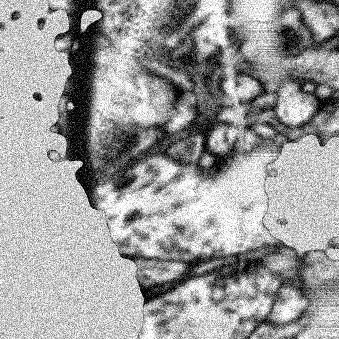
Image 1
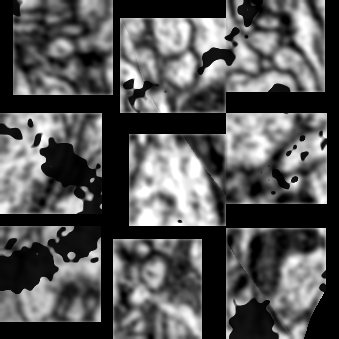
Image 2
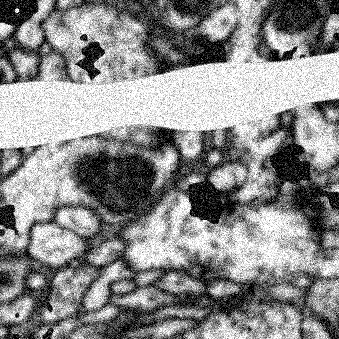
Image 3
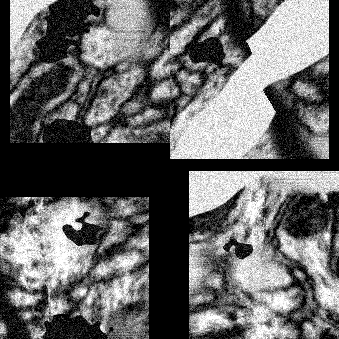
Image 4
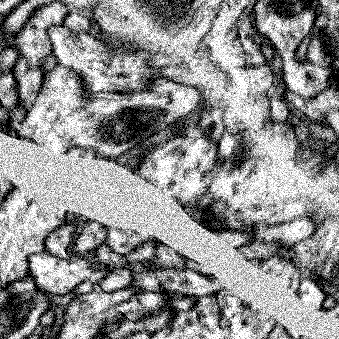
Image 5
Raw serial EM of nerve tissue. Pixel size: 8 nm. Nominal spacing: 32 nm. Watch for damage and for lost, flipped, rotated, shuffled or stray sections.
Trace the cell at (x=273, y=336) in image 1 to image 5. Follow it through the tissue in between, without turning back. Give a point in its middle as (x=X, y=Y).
(x=278, y=335)

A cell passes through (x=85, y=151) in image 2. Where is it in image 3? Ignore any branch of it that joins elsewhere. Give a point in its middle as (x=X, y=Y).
(x=180, y=284)

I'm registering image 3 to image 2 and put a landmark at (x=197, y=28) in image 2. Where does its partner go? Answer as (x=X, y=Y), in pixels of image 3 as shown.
(x=33, y=222)

